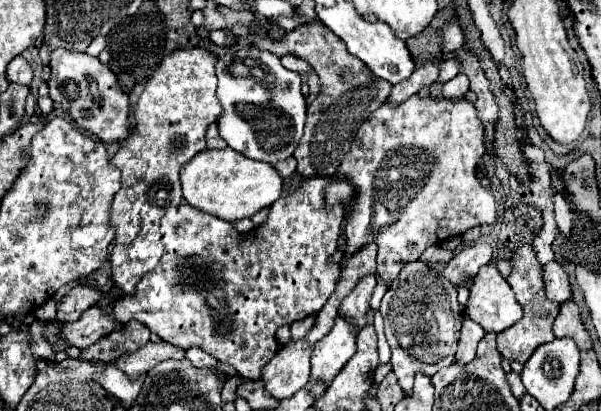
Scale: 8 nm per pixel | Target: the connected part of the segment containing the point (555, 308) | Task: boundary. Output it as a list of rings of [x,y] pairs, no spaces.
[[[517,238],[517,250],[511,254],[509,262],[511,262],[513,270],[511,270],[507,282],[513,288],[515,298],[523,306],[525,314],[523,314],[523,318],[515,326],[511,326],[505,332],[497,334],[497,348],[499,348],[499,352],[501,352],[503,358],[525,362],[535,352],[535,348],[539,348],[545,342],[555,340],[555,334],[553,334],[551,326],[553,326],[555,316],[559,314],[559,304],[555,304],[555,302],[551,302],[551,300],[545,298],[543,264],[537,262],[537,256],[535,256],[535,250],[533,250],[531,244],[527,244],[521,238]]]

